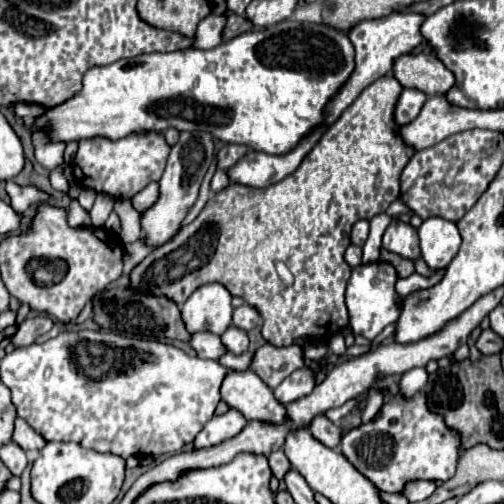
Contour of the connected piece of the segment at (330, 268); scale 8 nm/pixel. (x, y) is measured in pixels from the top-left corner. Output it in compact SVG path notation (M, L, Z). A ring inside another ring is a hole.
M388 74L388 76L382 76L378 78L374 84L370 84L344 112L342 116L324 132L324 136L318 140L318 144L310 150L310 154L302 160L302 164L298 166L298 170L290 176L286 176L284 180L272 184L272 186L266 186L266 188L246 188L246 186L240 186L240 184L230 184L228 188L216 192L208 204L204 206L204 210L198 214L198 218L190 224L186 224L174 240L170 240L170 244L164 244L162 248L156 248L152 254L148 254L130 274L130 286L132 288L142 288L144 292L150 292L150 294L164 294L164 296L170 296L170 300L174 300L176 304L182 304L198 286L204 286L208 282L220 282L228 288L228 292L232 296L240 296L244 298L250 306L254 306L260 316L262 316L262 338L270 344L274 344L276 348L282 348L282 346L290 346L294 344L296 340L318 340L318 342L324 342L328 340L332 334L338 334L342 332L346 326L348 326L348 310L346 310L346 304L344 304L344 290L346 290L346 280L350 278L350 272L352 268L346 264L344 260L344 252L346 248L350 246L350 230L354 226L354 222L358 220L370 220L372 216L384 212L384 200L386 200L386 206L390 206L396 198L398 198L398 192L400 192L400 172L402 168L406 166L406 160L410 160L410 156L414 154L412 148L406 148L406 144L402 144L402 138L398 136L398 124L394 124L394 118L392 118L392 112L394 112L394 104L398 100L402 92L402 86ZM276 262L284 262L288 266L288 270L292 272L294 276L294 282L290 286L282 284L282 280L278 278L278 272L276 272Z

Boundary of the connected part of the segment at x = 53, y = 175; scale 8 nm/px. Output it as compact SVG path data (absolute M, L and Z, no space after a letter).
M60 166L60 168L56 168L56 170L52 170L52 172L50 172L50 182L52 182L52 186L54 186L56 190L60 190L60 192L68 194L68 180L64 178L62 170L64 170L62 166Z

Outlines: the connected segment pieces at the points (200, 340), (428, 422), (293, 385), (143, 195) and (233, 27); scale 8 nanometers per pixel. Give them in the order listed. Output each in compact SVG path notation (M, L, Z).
M196 332L196 334L192 334L188 344L196 350L196 354L200 358L218 360L226 352L226 348L222 348L220 336L214 336L212 332Z
M424 392L412 400L394 396L378 416L342 436L340 448L352 466L384 492L402 492L410 480L448 480L458 464L458 436L426 408Z
M300 368L300 370L292 372L288 378L284 378L274 388L274 398L280 404L290 404L294 400L300 400L312 392L314 378L316 378L316 374L310 368Z
M152 182L142 192L138 192L138 196L132 198L132 204L138 212L144 212L150 204L154 204L156 198L158 198L158 182Z
M226 14L226 28L224 28L224 38L234 38L246 30L250 30L252 24L244 18L244 16L234 16L234 14Z

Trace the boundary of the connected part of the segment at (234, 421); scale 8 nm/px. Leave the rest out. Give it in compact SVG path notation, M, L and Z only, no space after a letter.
M230 408L226 414L212 416L204 424L200 434L194 438L194 448L208 448L208 446L214 446L222 440L234 438L238 432L242 432L242 428L246 424L248 424L248 420L236 408Z

